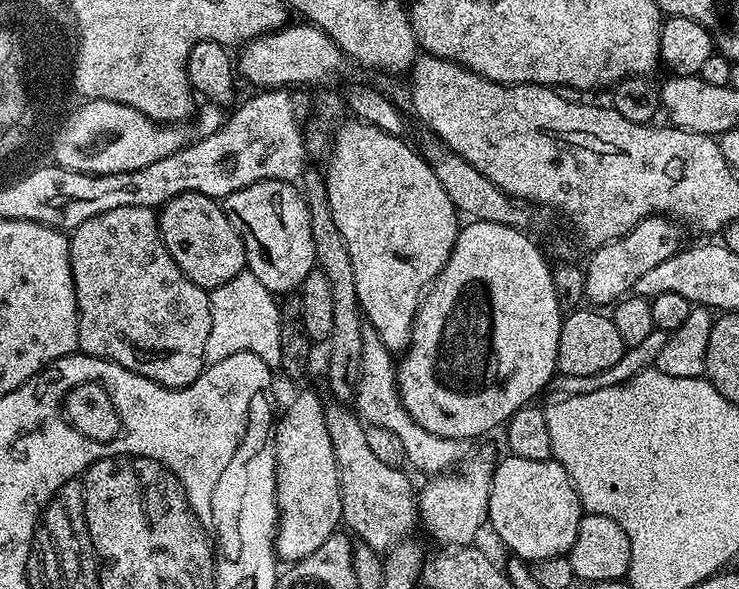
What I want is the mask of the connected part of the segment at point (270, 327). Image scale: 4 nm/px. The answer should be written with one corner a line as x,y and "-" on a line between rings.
250,271
239,272
230,282
211,289
210,302
210,338
206,338
205,361
209,365
219,360
228,360
230,354
248,352
255,359
266,362
269,369
280,366
280,306
277,297
254,278

